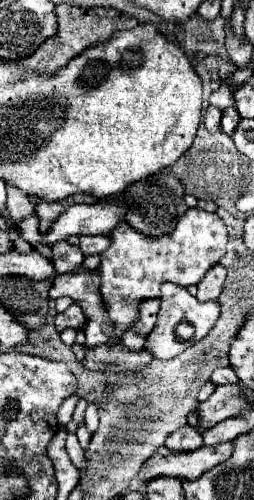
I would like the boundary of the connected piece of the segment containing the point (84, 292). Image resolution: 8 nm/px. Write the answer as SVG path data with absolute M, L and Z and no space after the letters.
M98 271L56 275L48 295L50 295L50 299L68 295L82 307L84 315L88 317L86 331L84 331L86 349L94 349L96 345L104 345L104 341L108 341L108 333L104 333L104 305L100 305Z

